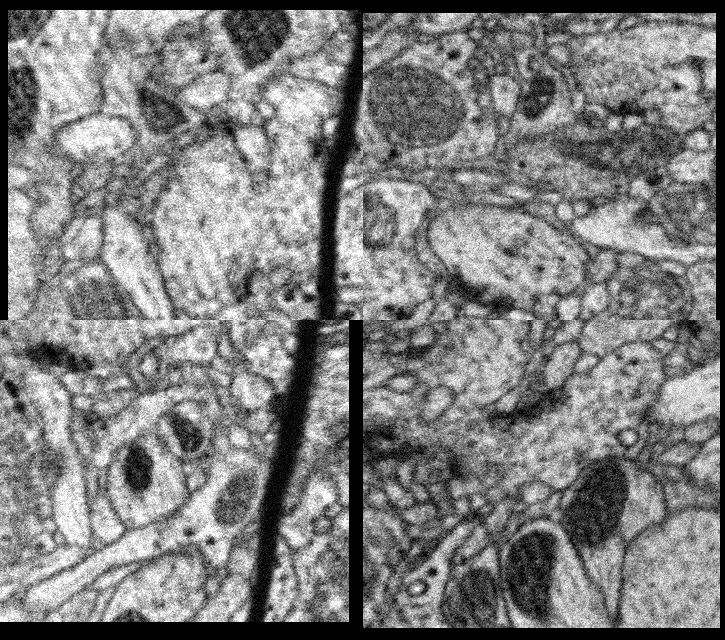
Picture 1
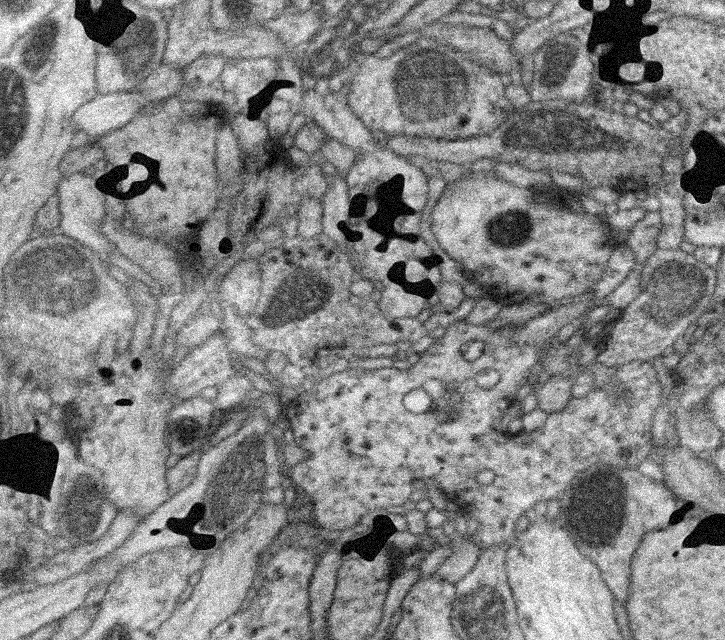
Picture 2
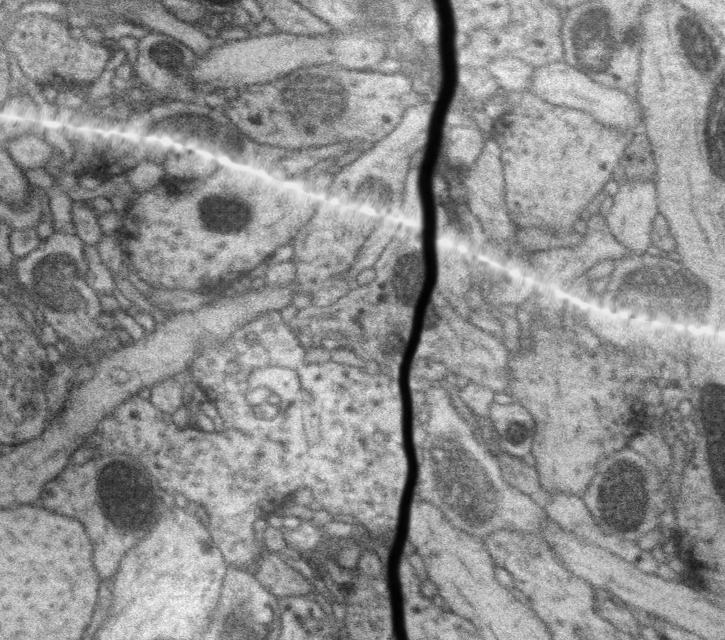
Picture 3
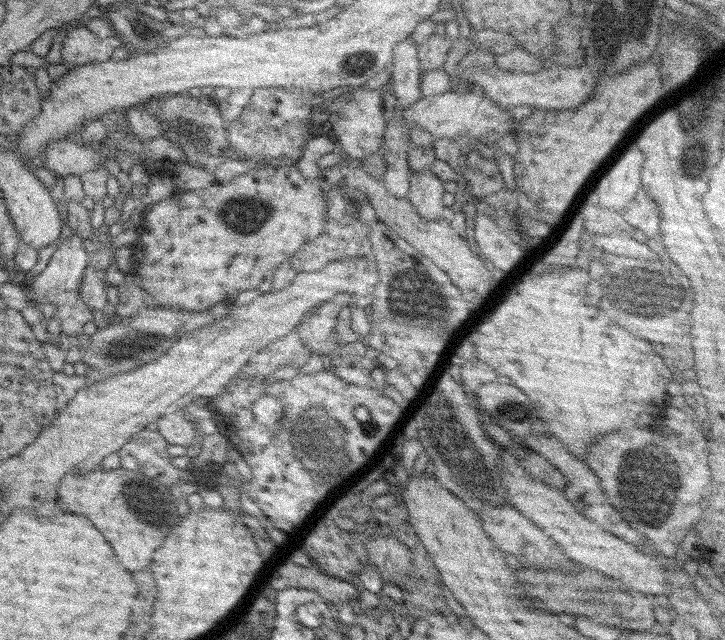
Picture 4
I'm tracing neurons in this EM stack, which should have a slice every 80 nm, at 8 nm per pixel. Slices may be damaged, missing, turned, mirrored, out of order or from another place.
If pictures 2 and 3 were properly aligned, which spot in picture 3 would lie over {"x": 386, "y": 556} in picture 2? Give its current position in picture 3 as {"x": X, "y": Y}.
{"x": 340, "y": 565}

